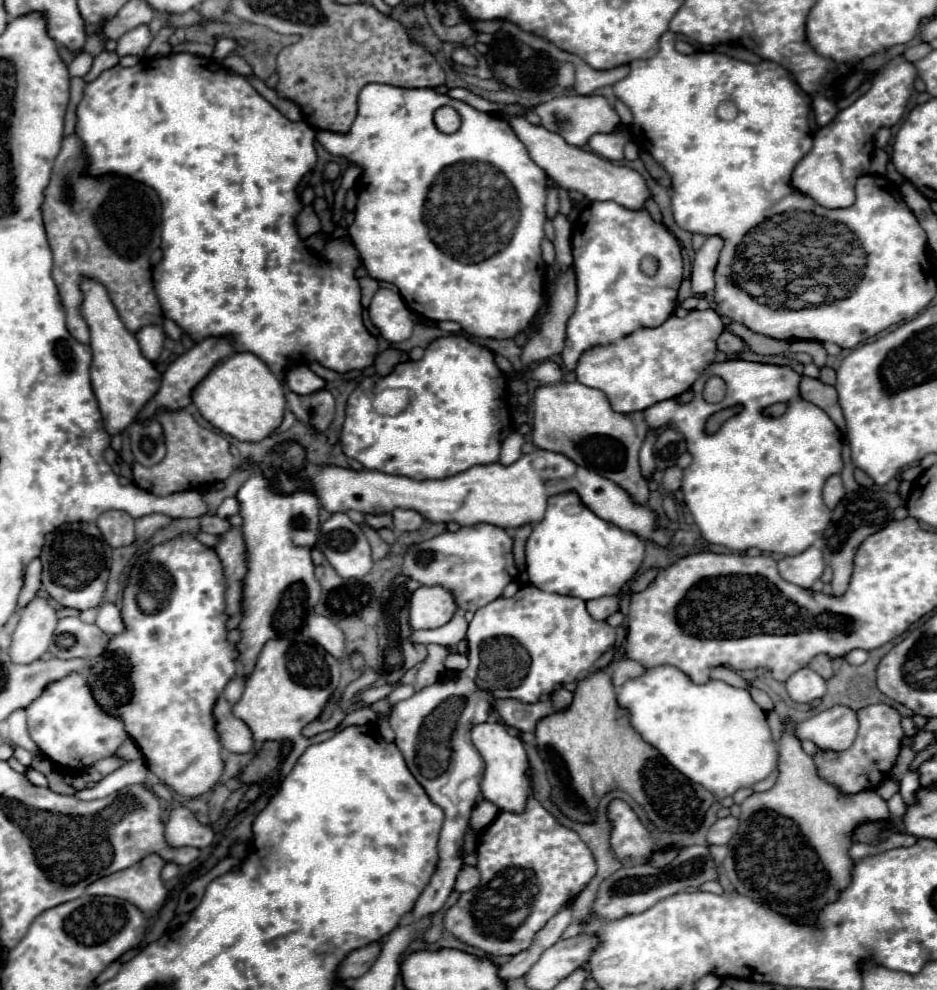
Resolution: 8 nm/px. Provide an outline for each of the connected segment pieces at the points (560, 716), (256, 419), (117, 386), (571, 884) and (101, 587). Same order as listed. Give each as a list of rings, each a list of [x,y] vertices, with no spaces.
[[[594,672],[586,676],[574,690],[574,702],[566,712],[556,712],[538,722],[536,728],[536,748],[544,760],[548,782],[550,782],[550,800],[558,810],[572,822],[590,824],[594,822],[594,810],[598,800],[602,800],[612,790],[622,790],[630,794],[646,812],[648,820],[662,832],[696,832],[704,822],[706,810],[716,802],[716,798],[702,786],[690,782],[684,774],[674,770],[666,758],[646,744],[638,732],[630,728],[626,712],[620,710],[614,694],[614,686],[606,672]]]
[[[236,352],[218,366],[214,366],[202,382],[192,390],[192,404],[198,412],[224,434],[244,442],[258,442],[274,432],[284,416],[284,388],[282,382],[268,370],[268,366],[250,352]]]
[[[82,278],[80,290],[84,294],[80,312],[90,328],[92,390],[100,404],[106,432],[120,434],[124,428],[128,428],[134,422],[134,414],[138,414],[144,408],[144,404],[160,388],[160,372],[152,366],[150,360],[146,360],[142,356],[136,336],[132,332],[128,332],[126,326],[122,324],[114,304],[108,296],[108,290],[92,278]]]
[[[528,796],[524,812],[500,812],[498,818],[478,834],[476,856],[480,884],[464,892],[446,912],[444,930],[460,942],[492,956],[514,956],[528,950],[536,932],[542,930],[566,902],[572,902],[596,874],[596,862],[590,848],[574,830],[560,826],[534,796]]]
[[[94,522],[62,524],[48,538],[50,542],[42,550],[42,584],[50,598],[58,604],[74,610],[88,610],[102,602],[108,582],[108,566],[112,548],[106,544],[102,532]]]

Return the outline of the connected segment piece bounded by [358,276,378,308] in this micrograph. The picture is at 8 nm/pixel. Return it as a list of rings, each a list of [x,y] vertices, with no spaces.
[[[364,276],[358,282],[360,282],[360,288],[362,288],[362,306],[366,308],[370,304],[370,300],[372,300],[374,292],[378,290],[378,282],[374,278],[370,278],[370,276]]]

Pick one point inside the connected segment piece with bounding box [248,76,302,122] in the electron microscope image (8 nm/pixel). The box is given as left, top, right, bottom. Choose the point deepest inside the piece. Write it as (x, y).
(291, 112)

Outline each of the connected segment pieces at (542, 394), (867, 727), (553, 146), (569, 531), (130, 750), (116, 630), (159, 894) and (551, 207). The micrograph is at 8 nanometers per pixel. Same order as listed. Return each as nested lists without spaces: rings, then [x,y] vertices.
[[[564,380],[536,388],[532,424],[534,446],[564,454],[582,468],[592,468],[596,474],[612,480],[622,490],[626,490],[630,498],[640,506],[646,506],[650,496],[648,484],[642,478],[638,466],[638,452],[646,434],[648,426],[644,422],[644,414],[614,412],[602,390]]]
[[[872,704],[858,712],[860,730],[854,744],[842,752],[836,750],[820,750],[814,754],[814,764],[818,776],[824,782],[830,782],[842,794],[858,794],[858,790],[876,790],[878,782],[884,782],[890,776],[890,770],[896,764],[900,752],[900,740],[904,730],[900,726],[900,714],[896,708],[888,704]]]
[[[502,114],[506,122],[510,122],[514,134],[520,138],[520,142],[528,148],[530,158],[564,190],[576,190],[582,192],[590,202],[596,200],[612,200],[628,210],[642,210],[646,200],[652,198],[650,188],[646,186],[646,180],[632,168],[616,166],[610,160],[604,160],[592,152],[586,152],[578,146],[566,144],[566,140],[560,134],[554,134],[546,130],[544,126],[534,126],[526,120],[526,116],[510,118],[510,114]]]
[[[574,490],[566,492],[566,506],[558,498],[548,500],[544,518],[532,526],[532,534],[526,540],[526,572],[530,584],[544,592],[582,600],[618,594],[642,564],[644,540],[634,532],[598,518]]]
[[[126,740],[126,742],[122,742],[122,746],[116,750],[116,754],[114,754],[116,758],[120,758],[120,760],[124,760],[124,762],[130,762],[130,760],[138,760],[142,754],[140,754],[140,750],[138,750],[138,746],[136,746],[136,742],[134,740]]]
[[[102,602],[100,608],[98,608],[96,626],[98,626],[104,634],[110,634],[110,636],[124,632],[124,624],[122,624],[118,606],[112,604],[112,602]]]
[[[148,854],[146,858],[142,858],[142,862],[130,866],[126,870],[120,870],[118,874],[110,874],[106,878],[100,878],[98,882],[92,882],[86,888],[86,894],[90,894],[90,896],[116,896],[116,898],[122,898],[122,900],[138,906],[138,910],[142,910],[148,918],[156,916],[164,908],[166,898],[168,898],[168,890],[164,888],[164,882],[160,878],[160,872],[166,864],[168,862],[160,854]]]
[[[550,186],[548,188],[548,200],[546,200],[546,214],[548,218],[554,218],[558,214],[558,186]]]

